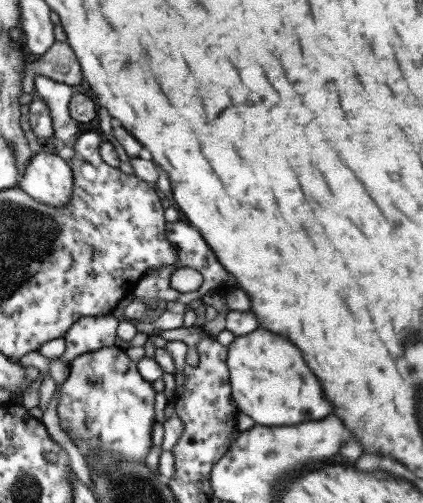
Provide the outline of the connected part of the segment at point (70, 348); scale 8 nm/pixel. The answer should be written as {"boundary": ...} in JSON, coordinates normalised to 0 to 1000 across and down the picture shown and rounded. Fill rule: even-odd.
{"boundary":[[[265,626],[184,632],[151,664],[151,700],[135,716],[158,726],[177,708],[270,686],[281,640]]]}

